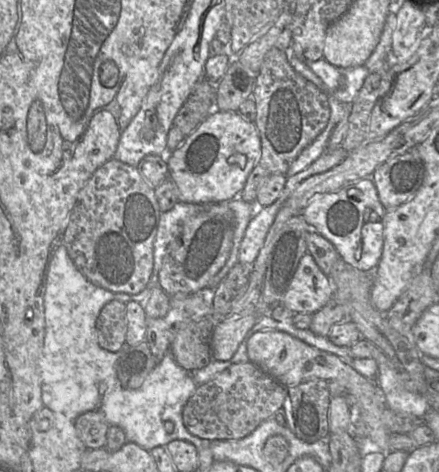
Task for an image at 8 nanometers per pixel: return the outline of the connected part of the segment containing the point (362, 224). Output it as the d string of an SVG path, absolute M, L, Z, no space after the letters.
M363 178L336 192L317 195L300 215L311 230L333 244L346 265L369 271L376 268L382 255L385 213L372 179Z

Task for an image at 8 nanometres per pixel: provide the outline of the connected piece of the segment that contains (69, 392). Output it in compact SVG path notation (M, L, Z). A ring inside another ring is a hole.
M178 202L171 210L162 212L154 240L152 276L148 286L138 294L114 293L93 284L74 265L64 244L54 251L47 267L44 295L46 332L41 356L44 406L73 421L82 413L100 412L109 425L118 426L124 431L127 441L148 451L158 446L166 447L173 440L188 441L198 452L204 448L207 439L190 433L183 422L183 409L199 386L193 373L183 369L168 352L139 389L124 388L115 369L121 352L101 348L96 330L97 317L108 302L141 302L141 297L151 290L152 285L158 284L158 273L167 246L181 233L187 222L202 211L202 205ZM165 421L174 424L171 433L165 430Z

